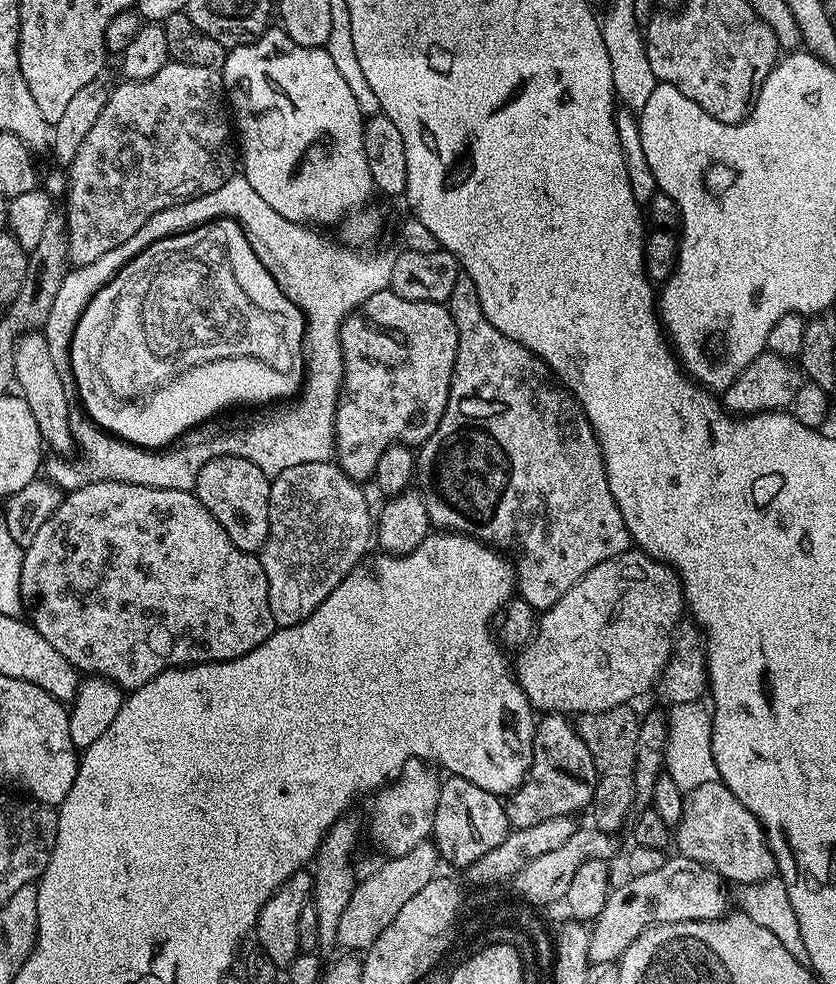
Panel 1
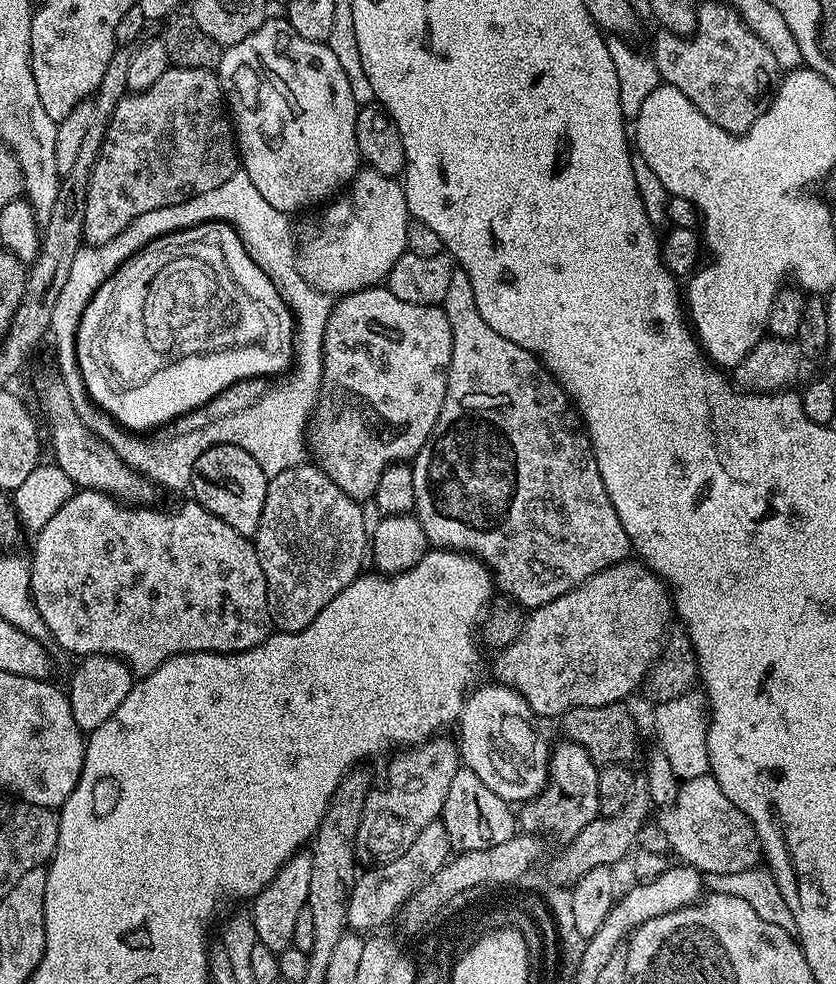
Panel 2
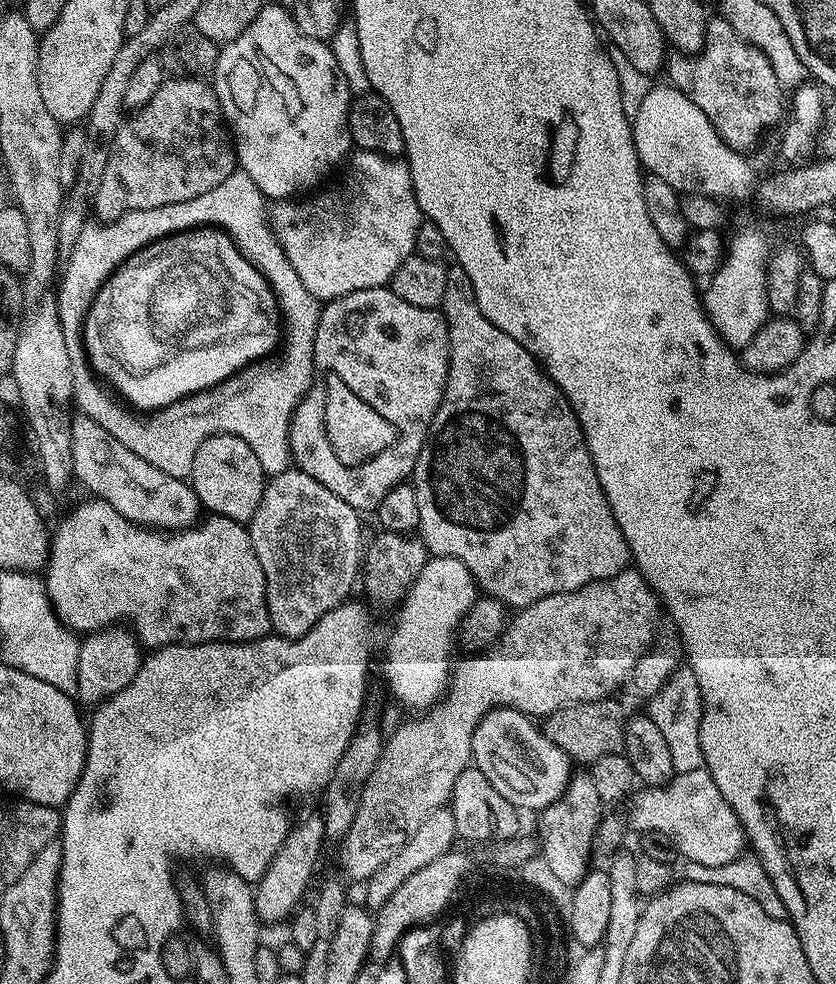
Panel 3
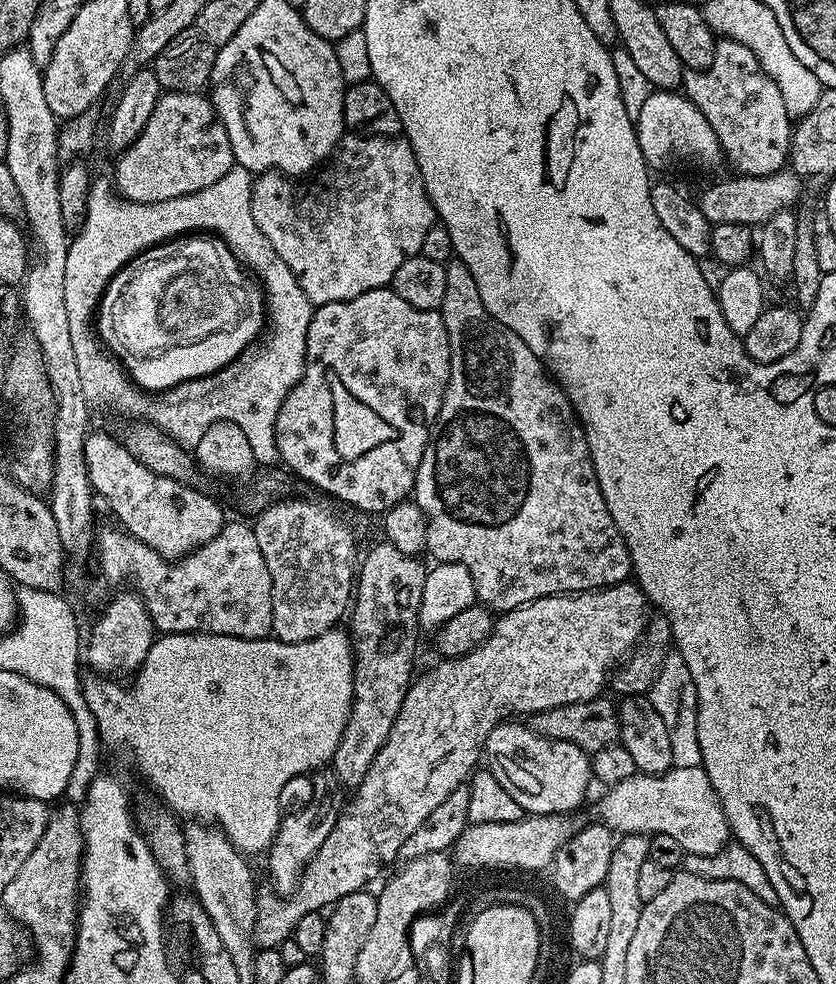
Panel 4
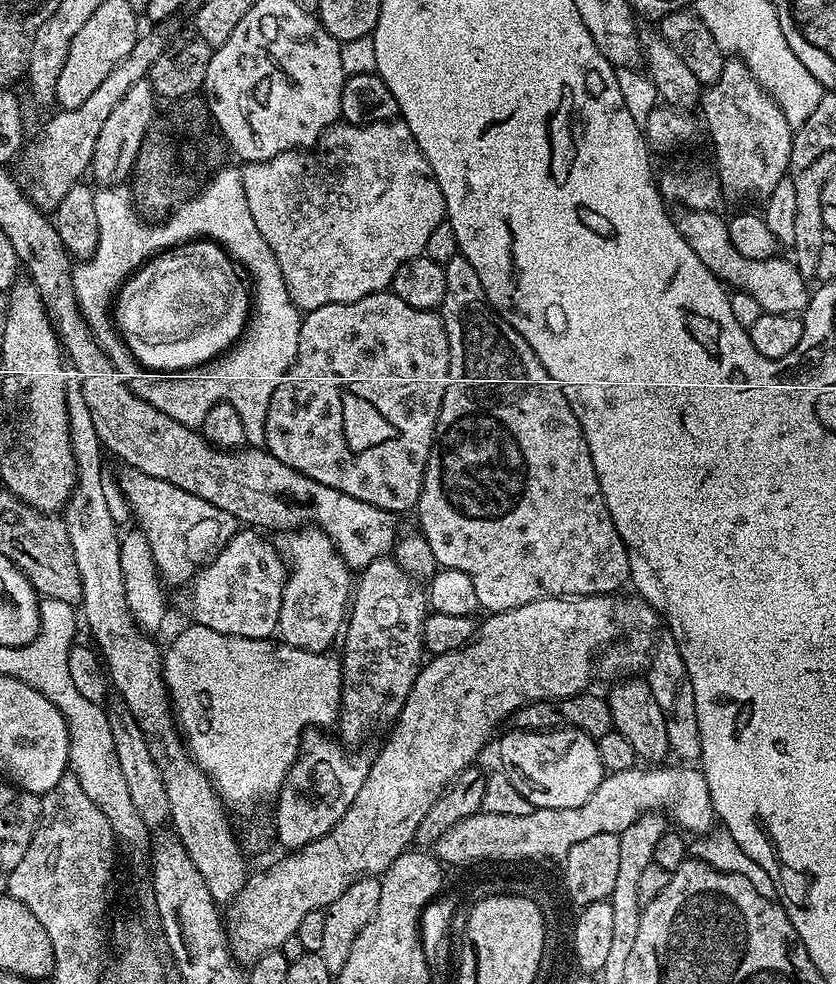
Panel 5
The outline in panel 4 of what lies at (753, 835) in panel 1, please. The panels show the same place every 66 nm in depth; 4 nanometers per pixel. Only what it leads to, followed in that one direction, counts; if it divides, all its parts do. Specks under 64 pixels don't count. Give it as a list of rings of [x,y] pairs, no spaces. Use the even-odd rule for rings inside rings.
[[[673,766],[661,776],[637,774],[611,785],[604,796],[602,822],[616,834],[670,834],[685,854],[713,856],[730,842],[722,802],[703,767]]]

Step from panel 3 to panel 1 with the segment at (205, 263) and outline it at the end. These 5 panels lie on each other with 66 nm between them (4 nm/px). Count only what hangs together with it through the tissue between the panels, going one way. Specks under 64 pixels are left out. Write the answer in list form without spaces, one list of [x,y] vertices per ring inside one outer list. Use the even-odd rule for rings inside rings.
[[[225,218],[225,219],[222,219],[222,220],[211,220],[211,221],[210,221],[210,223],[209,223],[209,224],[204,224],[204,225],[202,225],[202,226],[201,226],[201,228],[191,228],[191,230],[189,230],[189,232],[177,232],[177,233],[176,233],[176,235],[174,235],[174,236],[167,236],[167,237],[166,237],[166,238],[162,238],[162,239],[161,239],[161,240],[156,240],[156,241],[154,241],[154,243],[153,243],[153,244],[151,244],[151,245],[150,245],[150,247],[149,247],[149,248],[147,248],[147,249],[146,249],[146,250],[142,250],[142,251],[141,251],[141,252],[139,252],[139,253],[138,253],[138,254],[137,254],[137,256],[136,256],[136,257],[135,257],[135,258],[134,258],[134,259],[132,259],[132,260],[131,260],[131,261],[130,261],[130,262],[129,262],[129,263],[128,263],[128,264],[127,264],[127,265],[126,265],[126,266],[122,266],[122,270],[121,270],[121,271],[120,271],[120,273],[119,273],[119,274],[117,274],[117,275],[116,275],[116,277],[114,277],[114,278],[113,278],[113,279],[112,279],[112,280],[111,280],[111,282],[110,282],[110,283],[108,283],[108,284],[107,284],[107,285],[106,285],[106,286],[102,286],[102,290],[98,290],[98,294],[94,294],[94,298],[93,298],[93,299],[92,299],[92,301],[90,301],[90,303],[89,303],[89,304],[88,304],[88,305],[87,305],[87,306],[86,306],[86,310],[85,310],[85,311],[84,311],[84,313],[83,313],[83,314],[82,314],[82,318],[81,318],[81,319],[80,319],[80,321],[79,321],[79,322],[78,322],[78,326],[77,326],[77,327],[76,327],[76,329],[75,329],[75,330],[74,330],[74,334],[73,334],[73,335],[72,335],[72,347],[71,347],[71,349],[70,349],[70,371],[71,371],[71,374],[72,374],[72,377],[73,377],[73,378],[74,378],[74,382],[75,382],[75,383],[76,383],[76,395],[77,395],[77,397],[78,397],[78,400],[79,400],[79,403],[80,403],[80,404],[81,404],[81,405],[82,405],[82,407],[83,407],[83,409],[84,409],[84,411],[85,411],[85,412],[87,412],[87,413],[88,413],[88,418],[89,418],[89,419],[90,419],[90,420],[92,420],[92,421],[93,421],[93,422],[94,422],[94,423],[95,423],[95,424],[97,424],[97,425],[98,425],[98,427],[99,427],[99,428],[102,428],[102,429],[104,429],[104,431],[106,431],[106,432],[110,432],[110,433],[113,433],[113,434],[115,434],[115,435],[117,435],[117,436],[119,436],[119,437],[120,437],[120,439],[121,439],[121,440],[126,440],[126,441],[128,441],[128,443],[130,443],[130,444],[136,444],[136,445],[137,445],[137,446],[139,446],[139,448],[151,448],[151,449],[153,449],[153,450],[159,450],[159,449],[161,449],[161,448],[163,448],[163,447],[165,447],[165,446],[168,446],[168,445],[171,445],[171,444],[172,444],[172,443],[173,443],[173,442],[176,442],[176,441],[179,441],[179,440],[180,440],[180,439],[181,439],[181,437],[183,437],[183,436],[184,436],[184,435],[185,435],[185,434],[187,434],[187,433],[189,433],[189,432],[191,432],[191,431],[193,431],[193,430],[196,430],[196,429],[199,429],[199,428],[200,428],[200,427],[201,427],[201,426],[204,426],[204,425],[207,425],[207,424],[204,424],[204,423],[206,423],[206,422],[207,422],[207,420],[208,420],[208,419],[210,419],[210,418],[211,418],[211,416],[216,416],[216,415],[218,415],[218,414],[219,414],[219,412],[224,412],[224,411],[226,411],[226,410],[227,410],[227,408],[232,408],[232,407],[234,407],[234,406],[235,406],[235,404],[272,404],[272,403],[273,403],[273,404],[272,404],[272,405],[275,405],[275,404],[276,404],[276,403],[277,403],[277,402],[280,402],[280,401],[276,401],[276,402],[275,402],[275,400],[280,400],[280,399],[282,399],[282,398],[283,398],[283,396],[288,396],[288,397],[287,397],[287,398],[292,398],[292,397],[295,397],[295,396],[296,396],[296,395],[297,395],[297,393],[299,393],[299,391],[300,391],[300,389],[301,389],[301,387],[302,387],[302,385],[303,385],[303,383],[304,383],[304,368],[296,368],[296,348],[288,348],[288,341],[287,341],[287,339],[286,339],[286,338],[285,338],[285,336],[284,336],[284,330],[283,330],[283,321],[281,321],[281,317],[280,317],[280,314],[278,314],[278,313],[277,313],[277,311],[276,311],[276,310],[270,310],[270,309],[269,309],[269,307],[268,307],[268,306],[267,306],[267,305],[263,305],[263,304],[261,304],[261,303],[256,303],[256,299],[253,299],[253,298],[252,298],[252,295],[249,295],[249,293],[248,293],[248,288],[264,288],[264,284],[240,284],[240,280],[239,280],[239,273],[240,273],[240,272],[241,272],[241,270],[239,270],[239,268],[238,268],[238,267],[237,267],[237,263],[236,263],[236,261],[235,261],[235,254],[237,254],[237,253],[239,253],[239,252],[244,252],[244,248],[245,248],[245,246],[246,246],[246,245],[247,245],[247,244],[248,244],[248,241],[247,241],[247,240],[245,240],[245,238],[244,238],[244,233],[243,233],[243,232],[241,232],[241,230],[240,230],[240,226],[239,226],[239,224],[237,224],[237,223],[236,223],[236,221],[235,221],[235,220],[229,220],[229,219],[227,219],[227,218]]]

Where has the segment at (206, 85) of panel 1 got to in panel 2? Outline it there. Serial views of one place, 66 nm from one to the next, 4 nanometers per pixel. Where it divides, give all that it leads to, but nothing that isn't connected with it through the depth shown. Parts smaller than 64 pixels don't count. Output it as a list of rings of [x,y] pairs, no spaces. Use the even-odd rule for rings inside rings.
[[[169,67],[154,86],[141,92],[126,94],[114,106],[114,114],[108,120],[108,129],[104,135],[102,148],[98,150],[98,158],[94,162],[94,170],[90,174],[90,182],[86,190],[84,203],[84,240],[89,245],[105,244],[110,238],[116,238],[138,218],[138,214],[146,214],[150,210],[162,210],[162,206],[178,206],[178,202],[186,202],[198,194],[206,194],[206,190],[214,190],[214,186],[222,186],[226,178],[230,178],[238,170],[238,145],[234,135],[230,113],[226,107],[224,91],[220,89],[220,77],[215,71],[207,68],[173,68]]]

